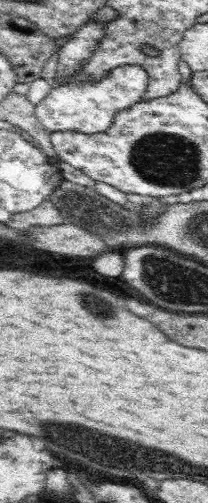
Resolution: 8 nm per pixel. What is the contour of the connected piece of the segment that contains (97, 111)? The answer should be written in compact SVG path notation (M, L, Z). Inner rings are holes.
M138 64L116 66L99 80L54 86L50 93L35 105L35 116L41 127L50 132L78 131L84 134L106 132L114 116L122 109L144 101L150 73Z

